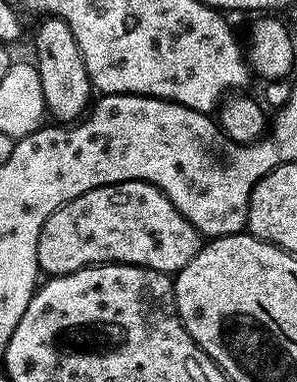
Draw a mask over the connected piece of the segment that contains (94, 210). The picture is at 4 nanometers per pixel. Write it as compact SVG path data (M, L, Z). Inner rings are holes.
M140 180L106 184L61 206L45 222L37 242L40 273L64 276L90 264L132 264L177 274L199 253L201 237L157 186Z

